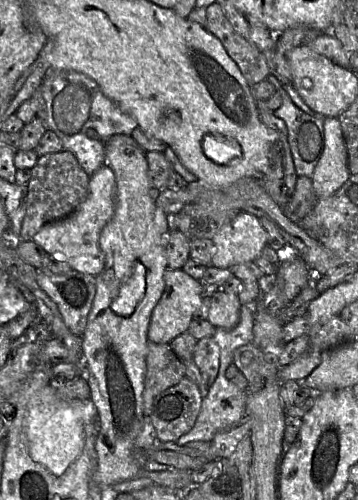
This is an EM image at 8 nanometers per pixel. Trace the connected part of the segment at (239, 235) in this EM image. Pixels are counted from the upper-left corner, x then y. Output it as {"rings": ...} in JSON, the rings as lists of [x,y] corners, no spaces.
{"rings":[[[239,213],[212,241],[215,244],[212,266],[230,269],[237,264],[254,262],[268,245],[268,234],[257,216]]]}

